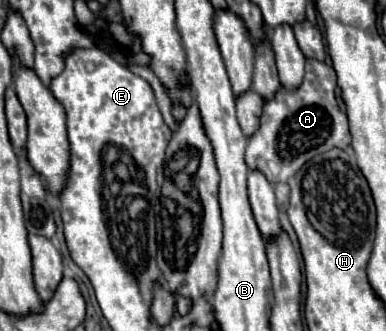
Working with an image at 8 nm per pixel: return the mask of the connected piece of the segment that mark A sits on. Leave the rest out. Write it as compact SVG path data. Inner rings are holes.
M306 59L306 75L296 89L280 87L276 95L264 101L260 125L248 137L246 163L248 167L260 167L270 183L288 181L300 171L300 167L332 147L346 149L350 145L348 117L336 101L336 71L318 59Z

